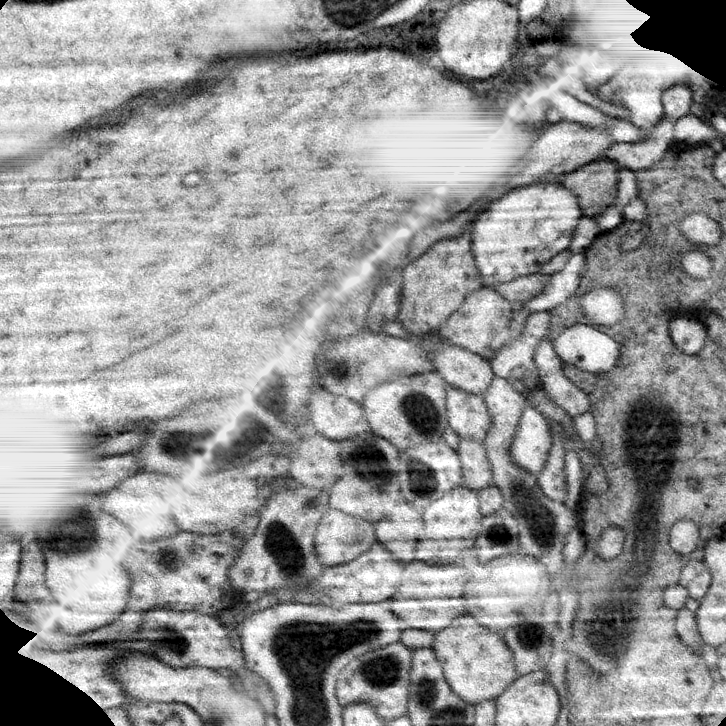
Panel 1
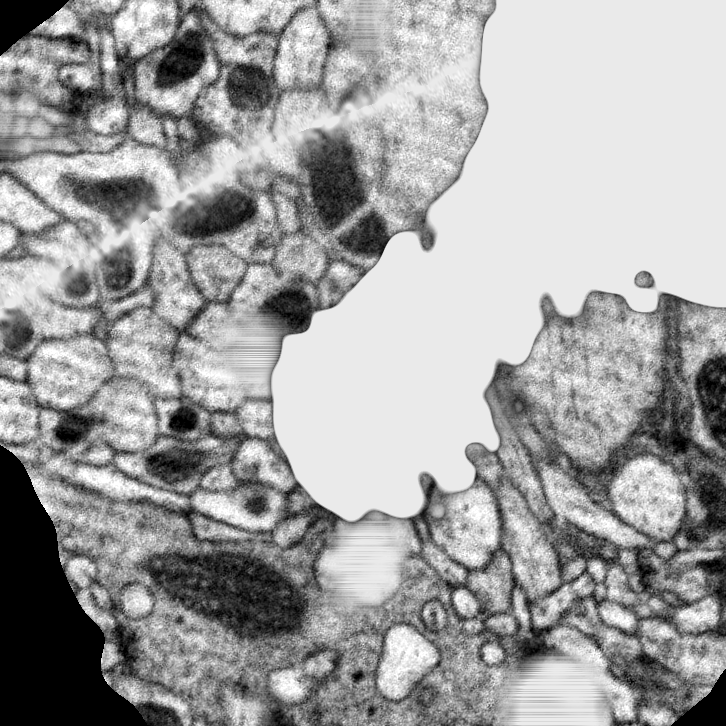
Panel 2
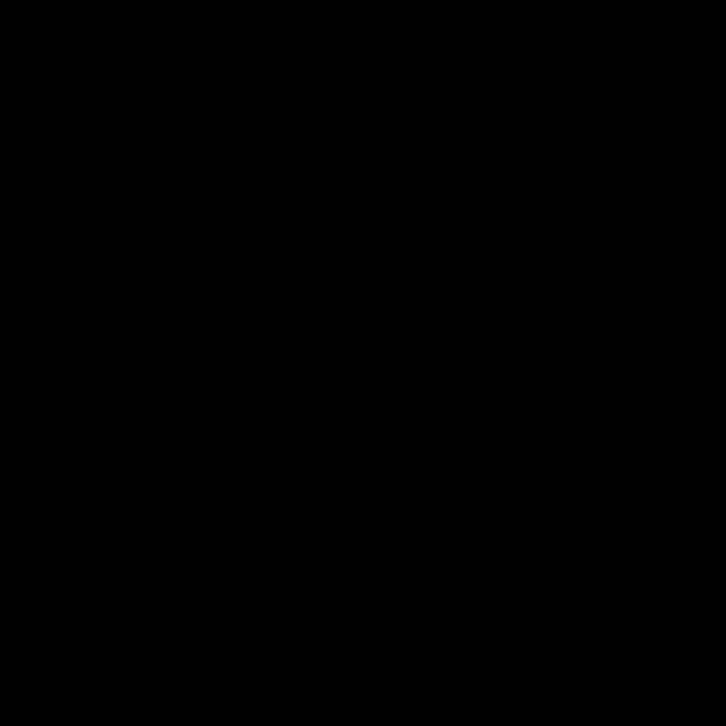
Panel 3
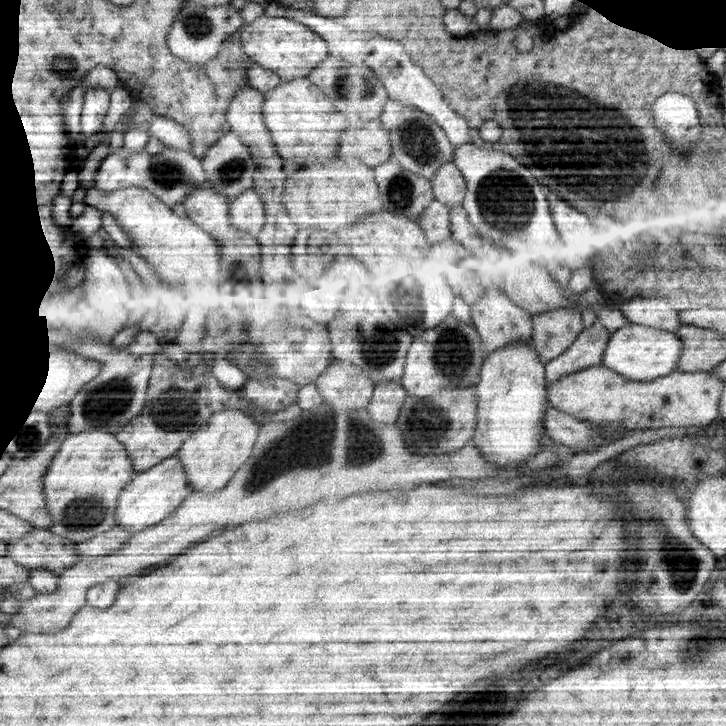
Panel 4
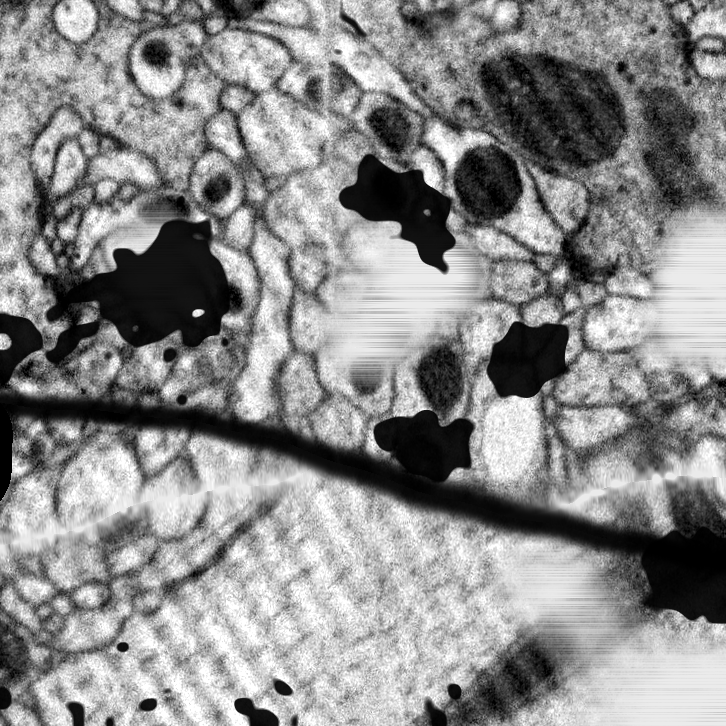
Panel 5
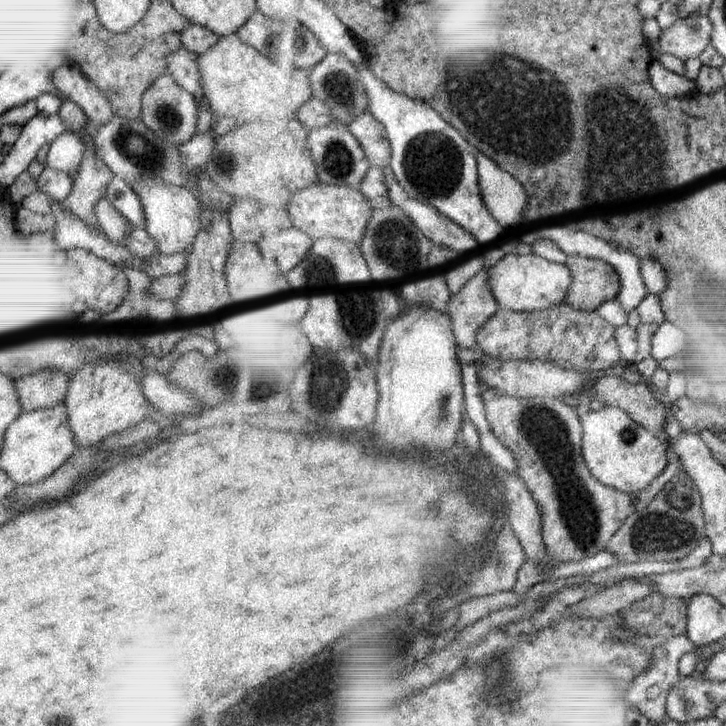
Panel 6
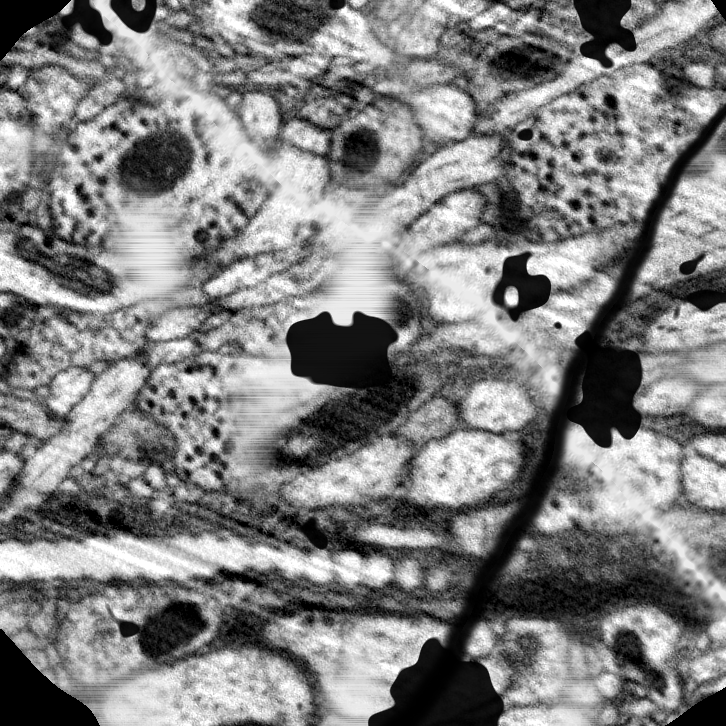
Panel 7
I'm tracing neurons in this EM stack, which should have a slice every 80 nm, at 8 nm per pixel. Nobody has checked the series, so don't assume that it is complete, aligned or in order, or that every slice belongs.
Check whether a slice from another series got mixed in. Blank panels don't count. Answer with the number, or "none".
7

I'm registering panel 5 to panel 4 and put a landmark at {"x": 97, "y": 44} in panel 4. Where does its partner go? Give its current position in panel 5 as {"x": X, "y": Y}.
{"x": 64, "y": 83}

